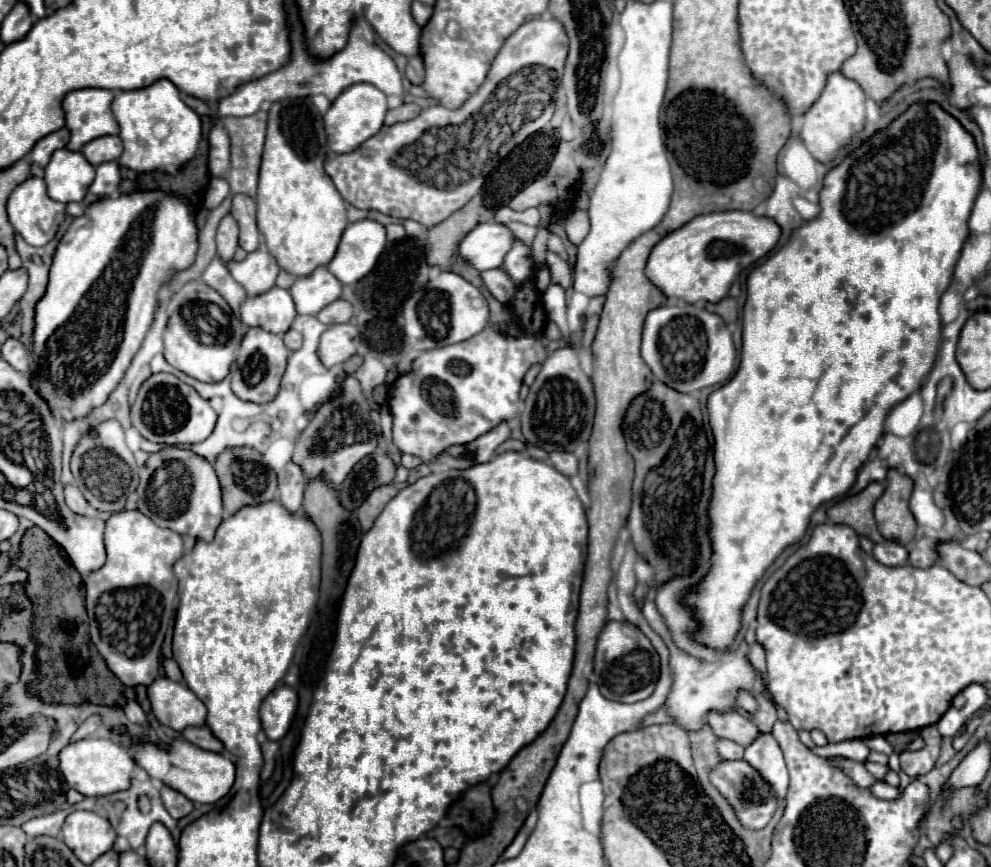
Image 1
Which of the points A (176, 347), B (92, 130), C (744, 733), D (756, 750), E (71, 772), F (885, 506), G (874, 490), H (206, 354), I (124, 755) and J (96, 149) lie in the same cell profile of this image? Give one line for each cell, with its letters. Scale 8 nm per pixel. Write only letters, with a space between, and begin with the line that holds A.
A H
B
C
D
E I
F
G
J

